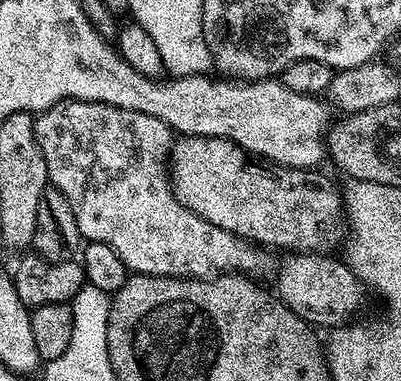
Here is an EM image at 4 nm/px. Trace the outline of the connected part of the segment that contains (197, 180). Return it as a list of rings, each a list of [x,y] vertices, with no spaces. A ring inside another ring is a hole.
[[[179,136],[178,139],[172,143],[169,157],[171,189],[177,198],[177,202],[181,202],[181,206],[185,206],[190,212],[197,214],[205,222],[209,222],[213,226],[217,226],[229,234],[239,236],[242,240],[246,240],[256,246],[262,246],[264,249],[284,248],[282,251],[287,254],[294,254],[296,252],[331,254],[336,251],[334,248],[337,247],[338,244],[340,247],[340,245],[344,243],[345,213],[343,211],[343,197],[337,184],[335,188],[334,182],[331,181],[329,177],[322,176],[321,173],[322,171],[312,170],[310,168],[286,168],[280,164],[264,162],[262,159],[253,158],[250,152],[245,151],[241,146],[237,146],[231,140],[213,138],[212,136]]]

